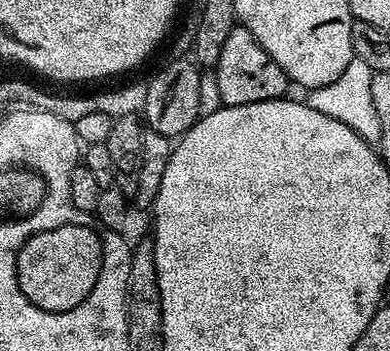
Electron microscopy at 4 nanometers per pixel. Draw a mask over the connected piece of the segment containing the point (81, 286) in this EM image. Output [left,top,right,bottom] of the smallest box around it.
[16,222,102,312]

